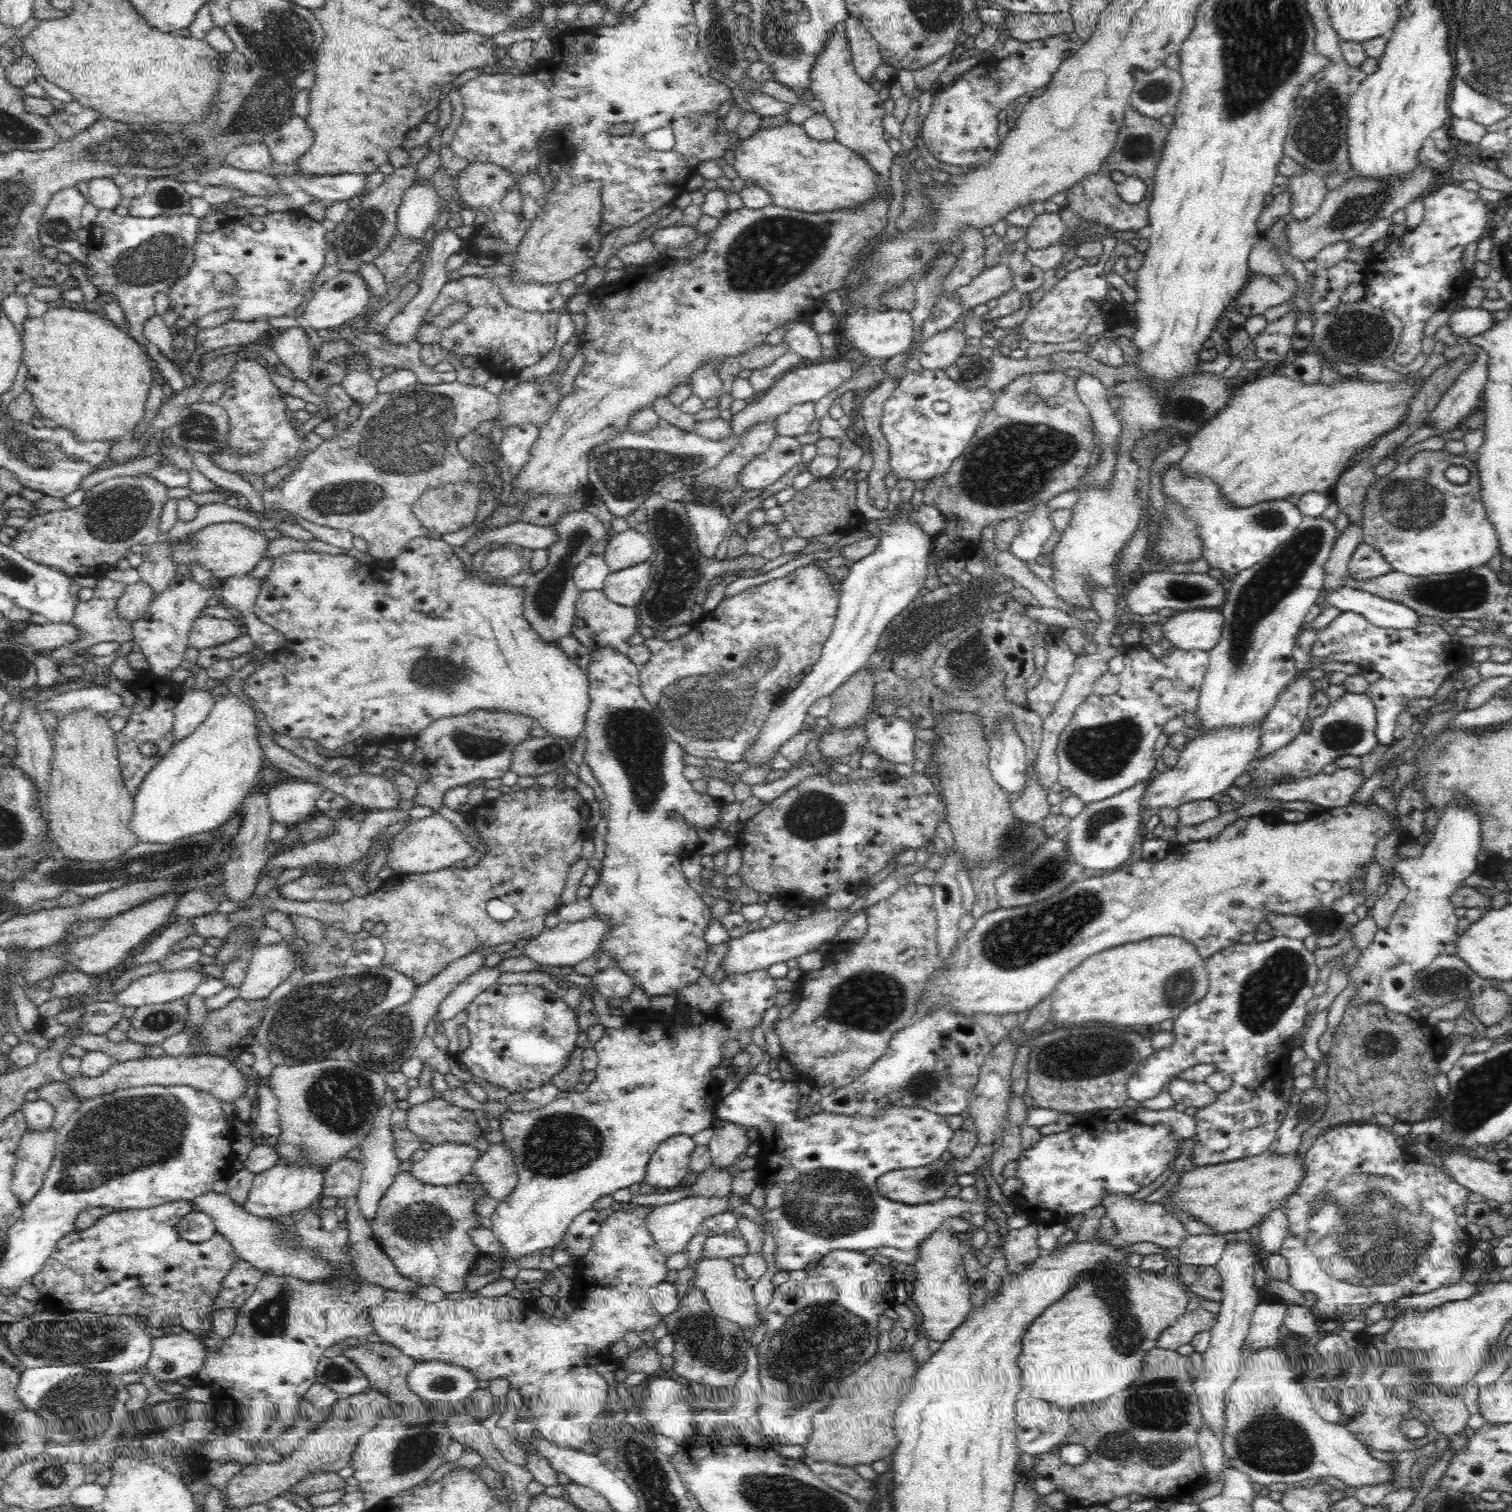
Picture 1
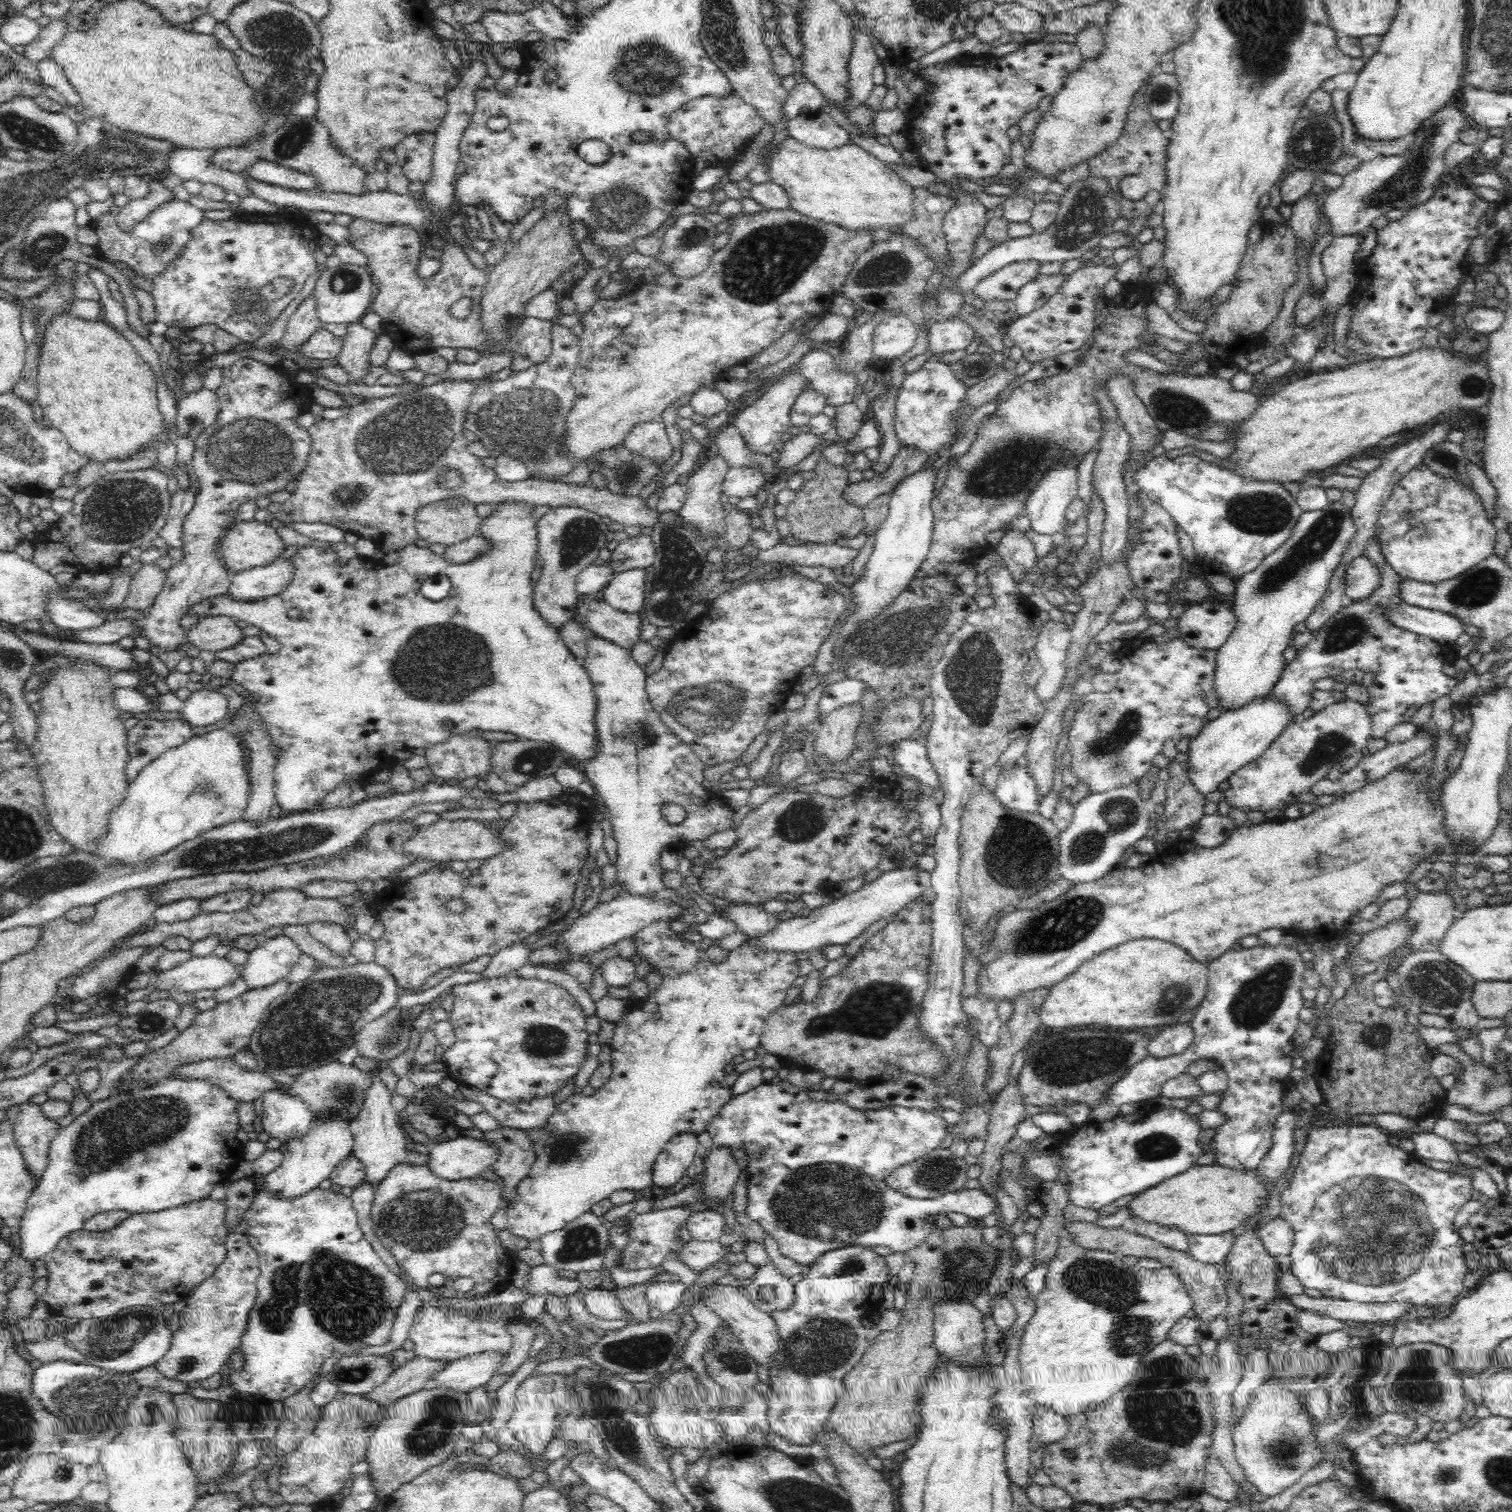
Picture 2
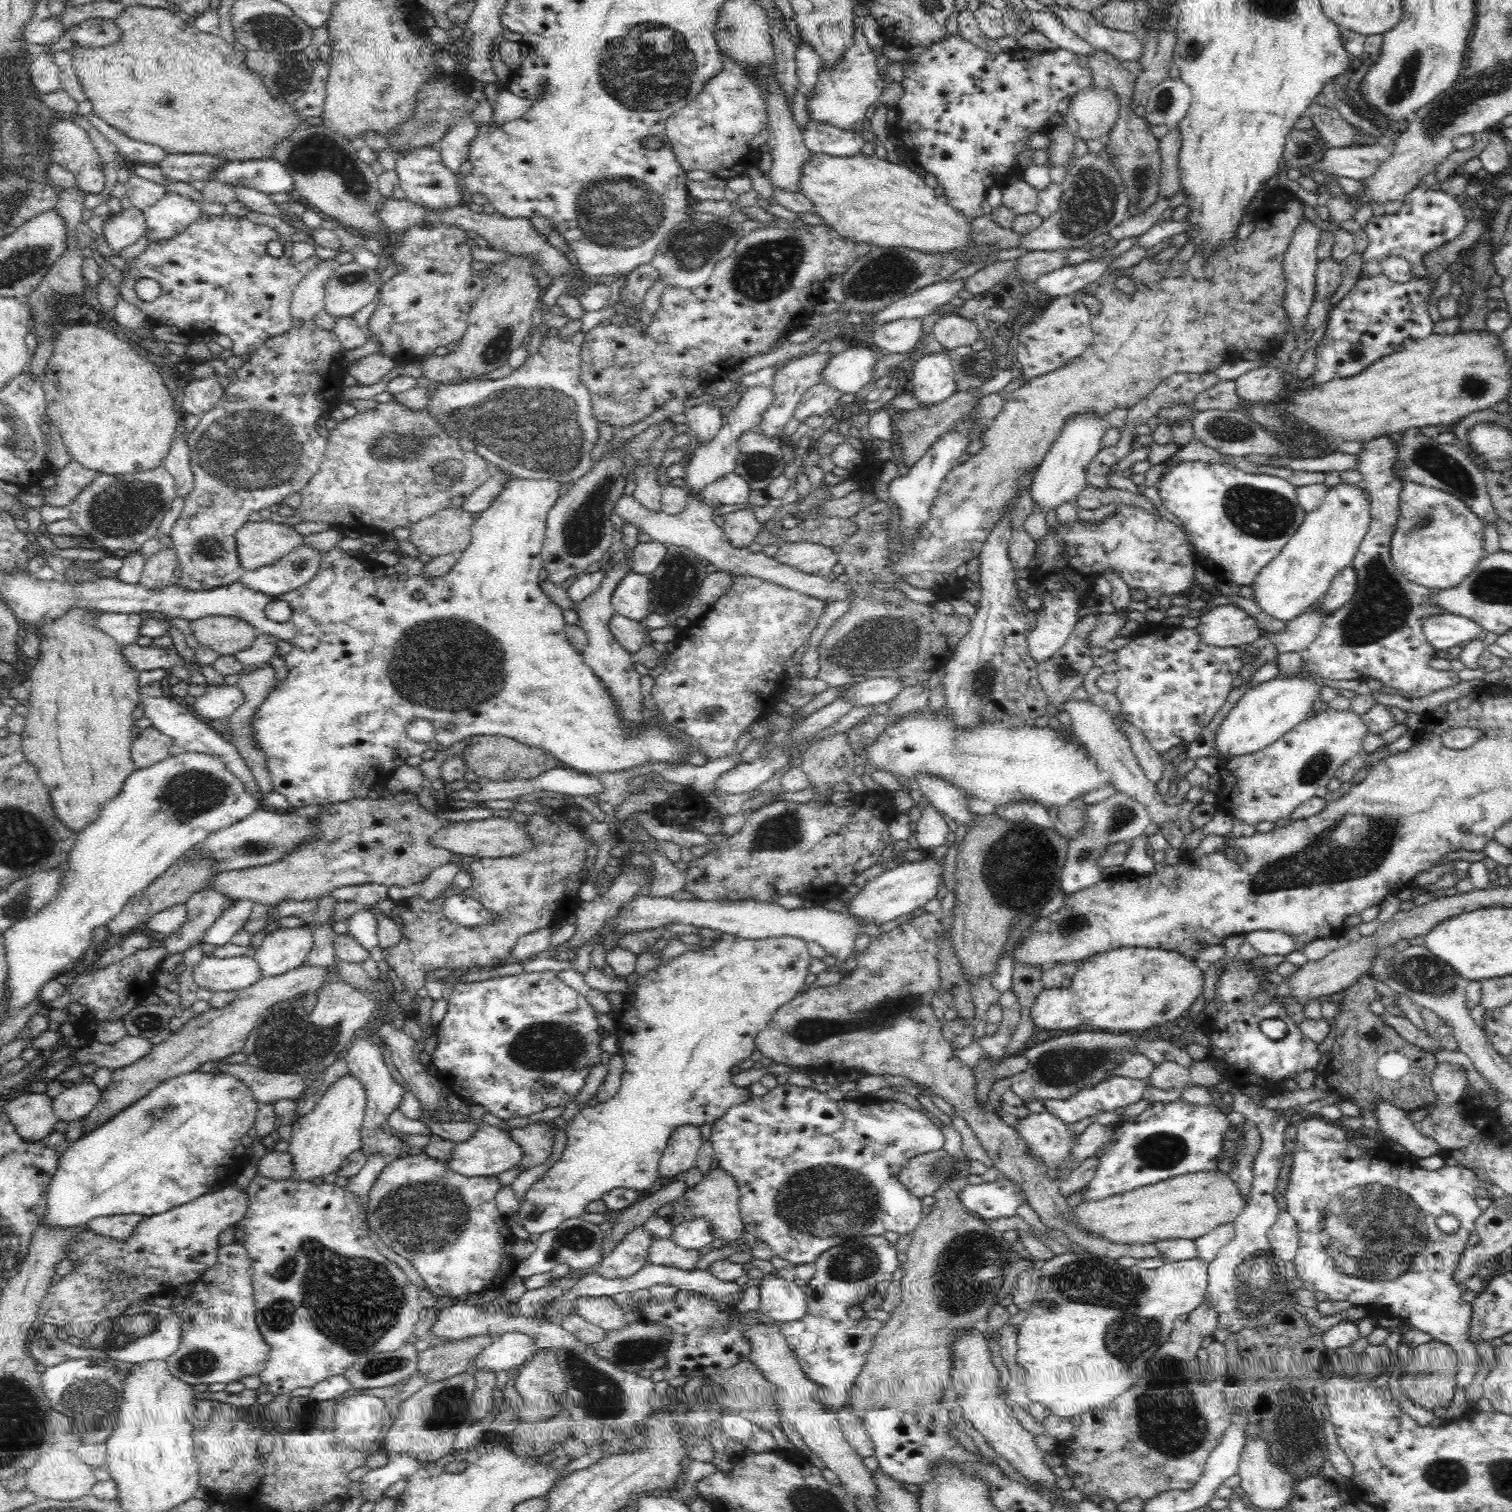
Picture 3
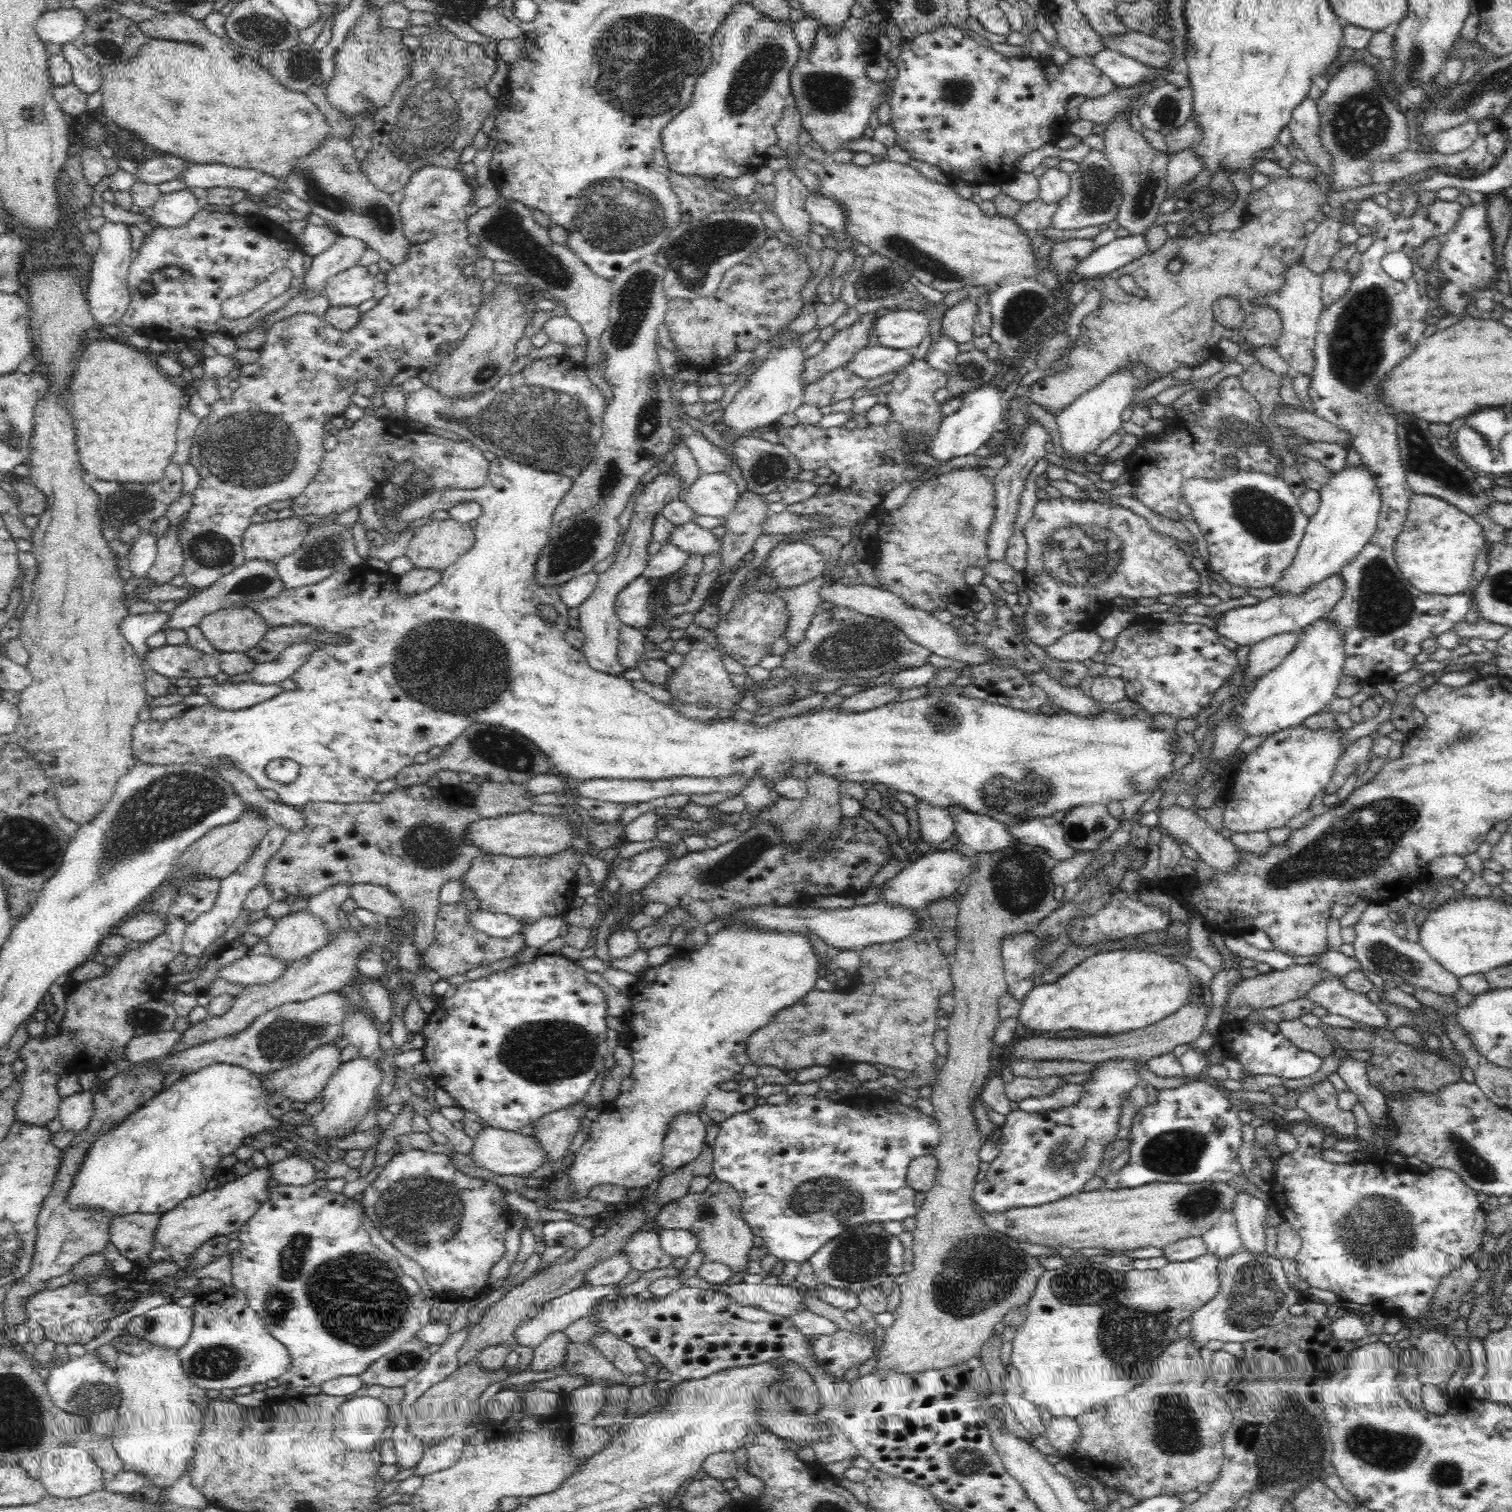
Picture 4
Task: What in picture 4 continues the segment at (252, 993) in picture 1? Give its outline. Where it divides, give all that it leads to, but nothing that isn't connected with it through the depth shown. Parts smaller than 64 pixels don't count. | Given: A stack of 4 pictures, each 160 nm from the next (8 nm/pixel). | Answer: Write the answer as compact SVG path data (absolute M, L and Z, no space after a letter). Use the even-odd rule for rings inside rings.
M307 908L301 912L290 912L288 915L285 915L276 923L276 926L274 926L272 932L270 932L264 941L270 945L269 955L280 959L280 961L290 963L291 961L298 961L304 956L308 956L308 954L319 950L322 946L329 944L330 931L328 925L324 923L324 919L316 917Z

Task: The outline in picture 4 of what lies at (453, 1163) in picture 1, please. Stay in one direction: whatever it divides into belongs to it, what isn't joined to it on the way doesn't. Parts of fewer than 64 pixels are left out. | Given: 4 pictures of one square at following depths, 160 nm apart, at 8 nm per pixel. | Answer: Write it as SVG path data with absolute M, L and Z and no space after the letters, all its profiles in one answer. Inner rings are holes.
M483 1126L483 1129L474 1139L474 1152L472 1152L472 1162L476 1166L481 1166L494 1174L500 1176L522 1176L532 1174L548 1161L548 1155L544 1153L544 1148L536 1140L536 1137L523 1135L518 1131L505 1131Z

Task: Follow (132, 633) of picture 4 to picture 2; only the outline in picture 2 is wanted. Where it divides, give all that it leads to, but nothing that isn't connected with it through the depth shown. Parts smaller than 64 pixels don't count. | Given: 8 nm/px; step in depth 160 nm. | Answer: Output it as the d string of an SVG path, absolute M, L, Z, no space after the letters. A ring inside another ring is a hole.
M52 593L46 607L48 616L62 630L88 630L102 626L108 617L102 612L88 609L80 601L64 599L58 593Z

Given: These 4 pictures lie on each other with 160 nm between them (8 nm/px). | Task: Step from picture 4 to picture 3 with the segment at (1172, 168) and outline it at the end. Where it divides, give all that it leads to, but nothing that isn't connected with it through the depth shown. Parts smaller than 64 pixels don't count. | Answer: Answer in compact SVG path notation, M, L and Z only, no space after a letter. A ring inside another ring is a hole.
M1160 197L1146 212L1138 216L1125 218L1118 226L1115 226L1110 231L1111 238L1114 240L1122 240L1123 238L1130 238L1130 236L1141 236L1160 220L1165 210L1168 210L1171 198L1172 197Z

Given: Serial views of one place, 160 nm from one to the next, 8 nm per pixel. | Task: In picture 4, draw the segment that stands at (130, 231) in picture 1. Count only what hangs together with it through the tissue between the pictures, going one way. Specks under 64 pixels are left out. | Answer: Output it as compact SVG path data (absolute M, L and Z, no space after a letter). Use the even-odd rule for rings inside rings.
M188 189L162 194L160 201L147 213L153 218L156 227L176 228L184 226L194 216L200 206L196 197Z

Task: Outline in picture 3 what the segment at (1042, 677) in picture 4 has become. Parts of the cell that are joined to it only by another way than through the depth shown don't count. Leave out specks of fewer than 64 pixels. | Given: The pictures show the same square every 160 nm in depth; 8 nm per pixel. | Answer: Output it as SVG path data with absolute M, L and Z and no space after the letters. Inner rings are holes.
M1068 697L1068 700L1062 704L1062 709L1070 715L1073 734L1083 742L1087 752L1096 758L1096 762L1099 762L1099 765L1109 772L1111 784L1118 792L1124 793L1140 803L1149 812L1152 822L1160 828L1168 823L1178 823L1180 831L1184 835L1192 834L1202 828L1195 827L1190 820L1192 808L1199 803L1184 800L1181 803L1168 804L1164 801L1164 795L1159 793L1155 783L1145 775L1143 768L1132 752L1130 741L1120 730L1110 713L1094 704L1090 699L1076 700L1073 697Z

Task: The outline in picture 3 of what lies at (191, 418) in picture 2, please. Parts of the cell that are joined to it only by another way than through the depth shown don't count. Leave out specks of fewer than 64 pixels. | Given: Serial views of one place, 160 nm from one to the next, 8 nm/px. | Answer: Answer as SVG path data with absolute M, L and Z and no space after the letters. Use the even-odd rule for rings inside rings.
M212 370L206 378L193 379L188 382L184 392L184 399L179 405L182 415L203 415L212 410L223 396L223 388L220 386L219 375Z

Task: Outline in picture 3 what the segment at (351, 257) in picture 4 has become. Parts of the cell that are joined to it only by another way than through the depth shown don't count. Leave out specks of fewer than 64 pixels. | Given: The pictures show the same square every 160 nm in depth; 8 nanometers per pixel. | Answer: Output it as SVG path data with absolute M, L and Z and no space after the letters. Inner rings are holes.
M335 258L319 260L318 264L295 286L289 313L296 322L313 320L325 308L325 286L334 276L339 263Z

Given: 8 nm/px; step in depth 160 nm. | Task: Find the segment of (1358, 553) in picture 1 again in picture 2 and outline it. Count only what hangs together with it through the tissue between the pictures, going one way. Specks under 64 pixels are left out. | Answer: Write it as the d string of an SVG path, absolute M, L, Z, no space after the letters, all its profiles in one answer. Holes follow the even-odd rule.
M1364 557L1353 558L1344 568L1344 596L1346 602L1366 598L1380 584L1378 569Z

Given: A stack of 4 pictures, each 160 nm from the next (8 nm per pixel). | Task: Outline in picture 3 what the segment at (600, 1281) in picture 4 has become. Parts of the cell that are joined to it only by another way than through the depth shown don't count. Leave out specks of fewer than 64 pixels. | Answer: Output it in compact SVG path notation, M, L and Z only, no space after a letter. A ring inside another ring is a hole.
M636 1227L629 1232L622 1242L605 1256L596 1268L600 1276L607 1279L626 1278L638 1272L646 1265L648 1246L652 1244L651 1232L642 1227Z

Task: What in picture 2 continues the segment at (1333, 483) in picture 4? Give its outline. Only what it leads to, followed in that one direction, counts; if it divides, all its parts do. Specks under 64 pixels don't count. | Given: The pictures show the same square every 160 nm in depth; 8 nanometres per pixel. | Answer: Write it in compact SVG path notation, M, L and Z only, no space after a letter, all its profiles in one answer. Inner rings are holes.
M1342 499L1328 502L1324 508L1303 512L1288 541L1263 558L1252 572L1238 578L1232 608L1238 624L1229 634L1227 641L1217 650L1215 689L1220 708L1224 711L1232 710L1271 693L1285 668L1281 654L1292 642L1292 628L1306 620L1328 590L1330 579L1343 560L1352 538L1356 538L1356 522L1352 520L1351 508L1345 505Z

